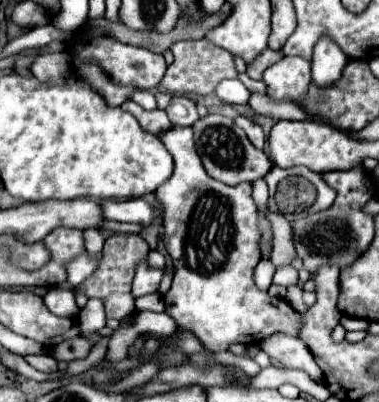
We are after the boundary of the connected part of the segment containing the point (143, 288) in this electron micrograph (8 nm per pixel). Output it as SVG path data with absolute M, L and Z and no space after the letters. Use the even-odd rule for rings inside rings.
M147 257L135 265L135 275L132 282L132 295L134 298L155 293L159 283L165 275L165 269L155 269L147 263Z

